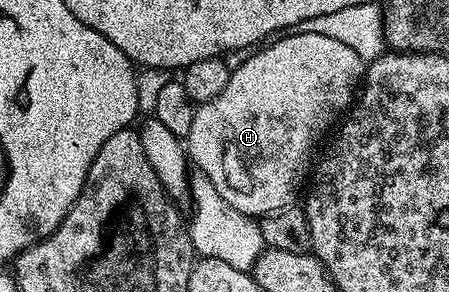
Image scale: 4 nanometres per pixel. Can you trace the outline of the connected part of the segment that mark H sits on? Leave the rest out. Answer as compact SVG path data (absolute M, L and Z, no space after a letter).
M294 31L292 34L282 35L280 38L266 43L264 46L258 47L247 58L247 62L243 62L240 66L230 71L227 86L223 86L223 90L220 91L217 98L211 98L211 102L207 102L206 104L196 105L193 121L191 122L191 130L187 137L189 156L197 163L195 165L196 171L201 172L207 178L211 178L215 190L219 190L219 194L223 194L223 202L235 206L235 210L239 210L243 214L260 218L266 216L271 210L286 208L298 199L299 193L302 191L303 185L310 175L311 161L314 159L313 147L324 138L325 131L329 127L332 129L350 111L351 105L355 100L355 89L358 87L359 78L364 77L366 67L366 61L361 60L359 54L355 54L355 50L350 50L347 46L343 46L343 42L339 42L336 38L327 38L327 34Z

